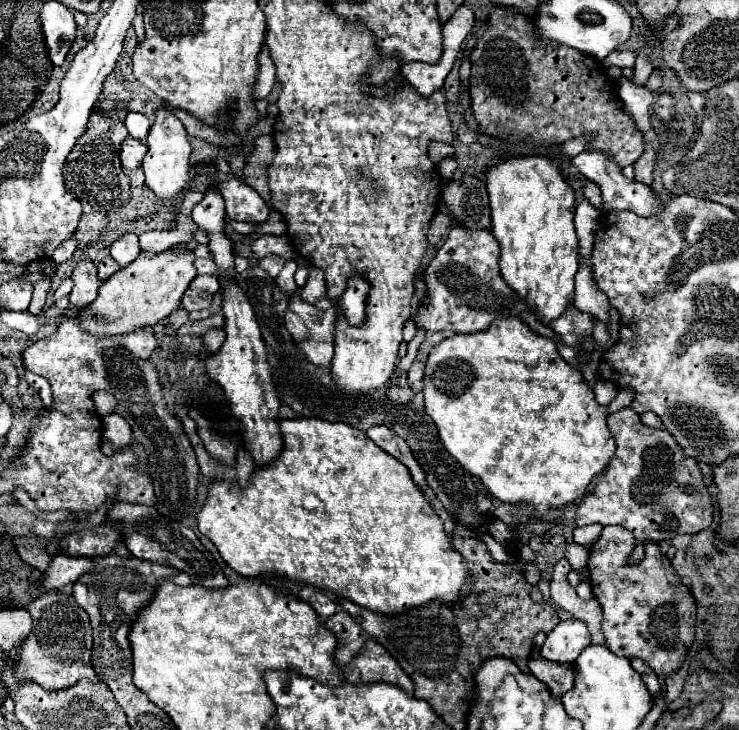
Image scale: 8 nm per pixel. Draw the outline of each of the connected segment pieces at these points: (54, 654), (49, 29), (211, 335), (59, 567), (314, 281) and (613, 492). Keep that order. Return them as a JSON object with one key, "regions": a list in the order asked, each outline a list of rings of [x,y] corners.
{"regions":[[[[45,593],[29,603],[27,611],[33,617],[33,631],[21,641],[15,659],[15,679],[33,681],[45,691],[67,689],[79,679],[87,677],[97,681],[91,667],[91,623],[89,615],[67,593]]],[[[47,1],[41,7],[39,19],[41,19],[41,31],[45,35],[49,57],[53,65],[61,65],[77,35],[77,23],[73,19],[73,13],[57,1]]],[[[213,329],[213,331],[209,331],[209,333],[203,337],[203,343],[205,343],[207,351],[211,351],[211,353],[217,353],[219,347],[223,345],[223,341],[225,341],[225,333],[223,333],[221,329]]],[[[59,553],[51,559],[47,571],[43,573],[41,585],[45,589],[61,589],[69,583],[75,583],[91,567],[93,561],[89,557],[65,557]]],[[[311,267],[311,269],[309,269],[309,275],[311,275],[311,277],[307,279],[307,283],[305,283],[305,286],[301,290],[301,299],[314,305],[321,311],[335,307],[326,295],[323,271],[317,269],[317,267]]],[[[627,407],[607,417],[617,451],[595,491],[577,507],[577,525],[621,525],[633,531],[639,543],[665,541],[677,533],[699,533],[713,523],[713,499],[707,493],[699,465],[681,453],[677,441],[665,429],[651,429]]]]}

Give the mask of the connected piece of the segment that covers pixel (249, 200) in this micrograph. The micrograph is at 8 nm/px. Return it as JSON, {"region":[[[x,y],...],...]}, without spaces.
{"region":[[[219,181],[217,191],[221,191],[221,197],[225,199],[225,211],[233,221],[265,223],[269,219],[269,205],[243,181]]]}

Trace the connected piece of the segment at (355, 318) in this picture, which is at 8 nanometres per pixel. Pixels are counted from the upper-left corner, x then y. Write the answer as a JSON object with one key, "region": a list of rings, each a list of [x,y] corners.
{"region":[[[353,273],[347,283],[347,291],[341,295],[339,305],[337,305],[345,313],[349,325],[355,325],[355,327],[363,325],[367,293],[369,293],[369,283],[365,281],[365,277]]]}

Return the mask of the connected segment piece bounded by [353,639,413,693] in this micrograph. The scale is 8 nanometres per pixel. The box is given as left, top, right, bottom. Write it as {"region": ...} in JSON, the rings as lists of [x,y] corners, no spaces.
{"region":[[[367,639],[363,651],[353,659],[355,667],[361,671],[363,683],[391,683],[407,693],[413,693],[413,681],[401,671],[397,661],[379,645],[375,639]]]}

